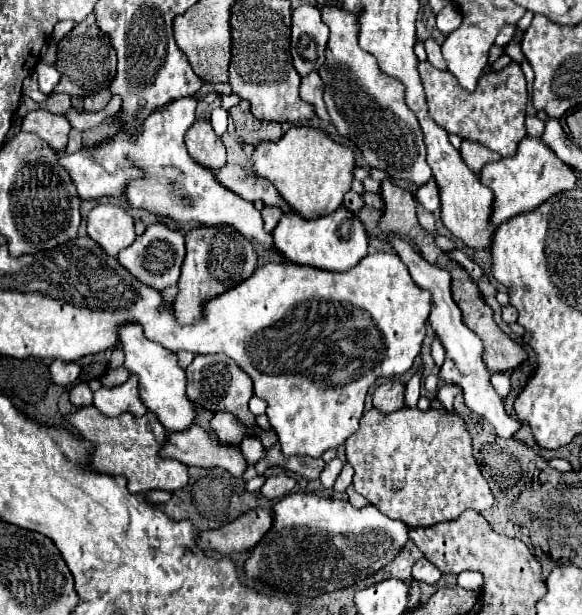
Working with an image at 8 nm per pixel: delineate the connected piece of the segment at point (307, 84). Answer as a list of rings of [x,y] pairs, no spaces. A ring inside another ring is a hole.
[[[309,73],[303,81],[301,81],[301,99],[311,103],[315,107],[315,113],[321,121],[329,123],[329,113],[327,107],[323,103],[323,79],[319,77],[319,73]]]

